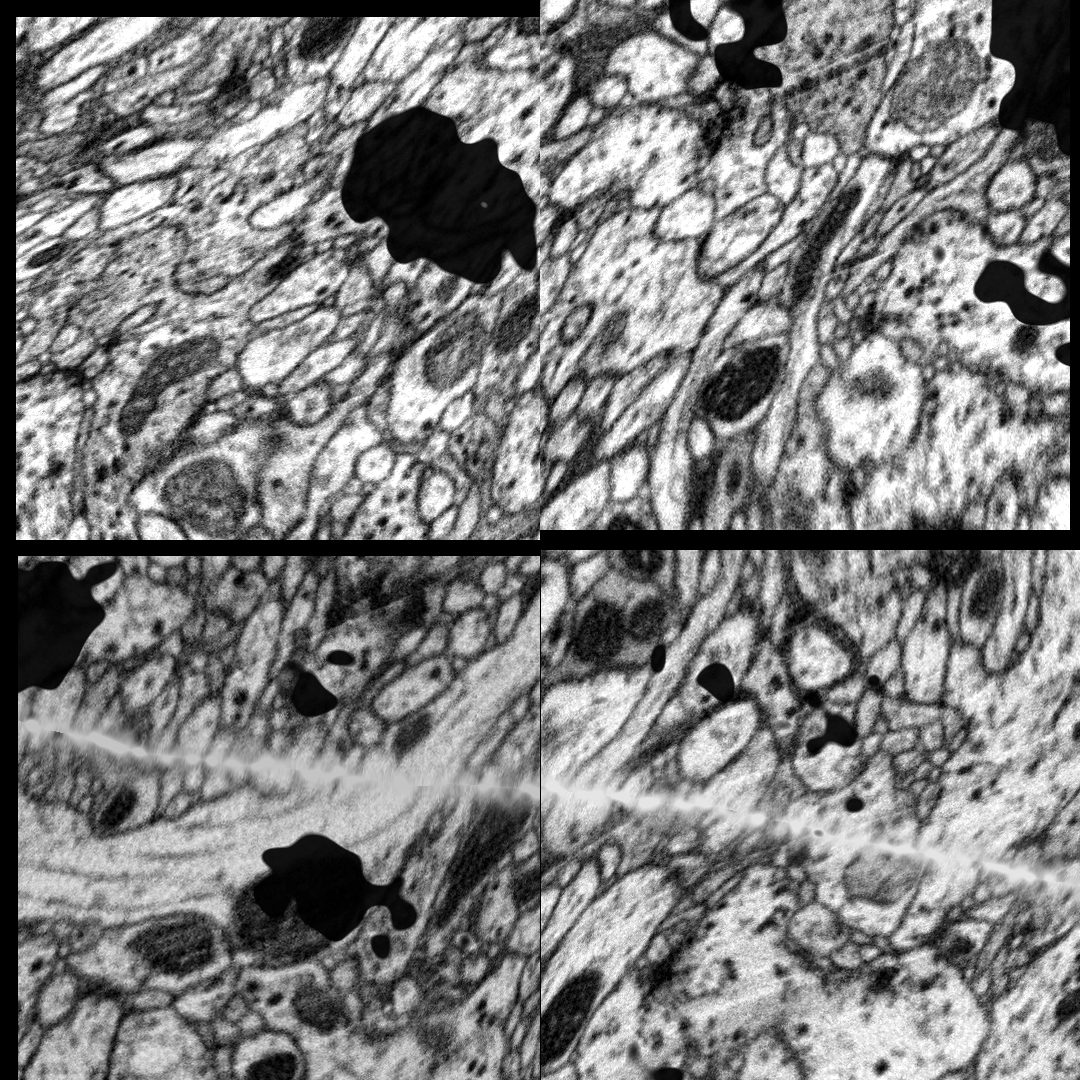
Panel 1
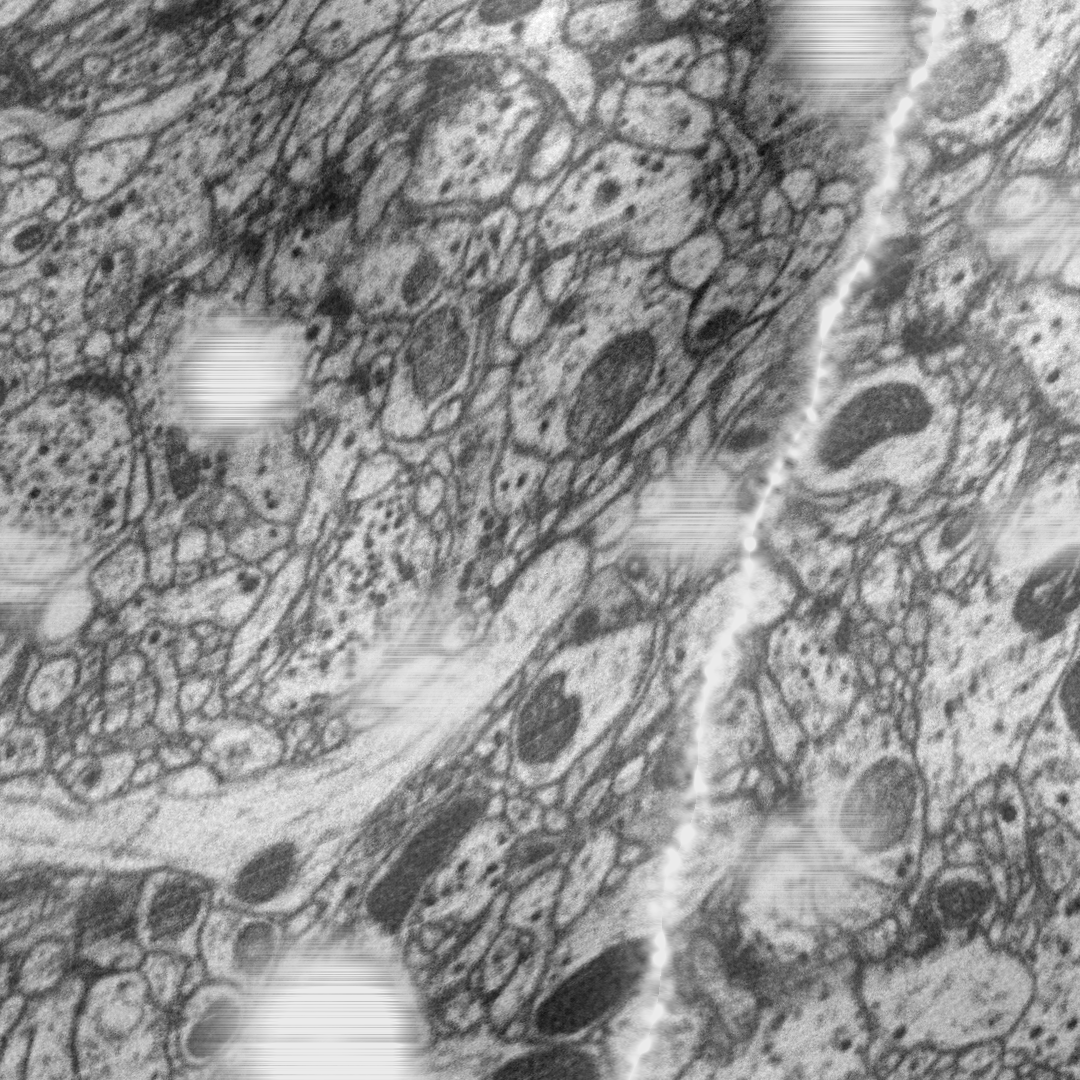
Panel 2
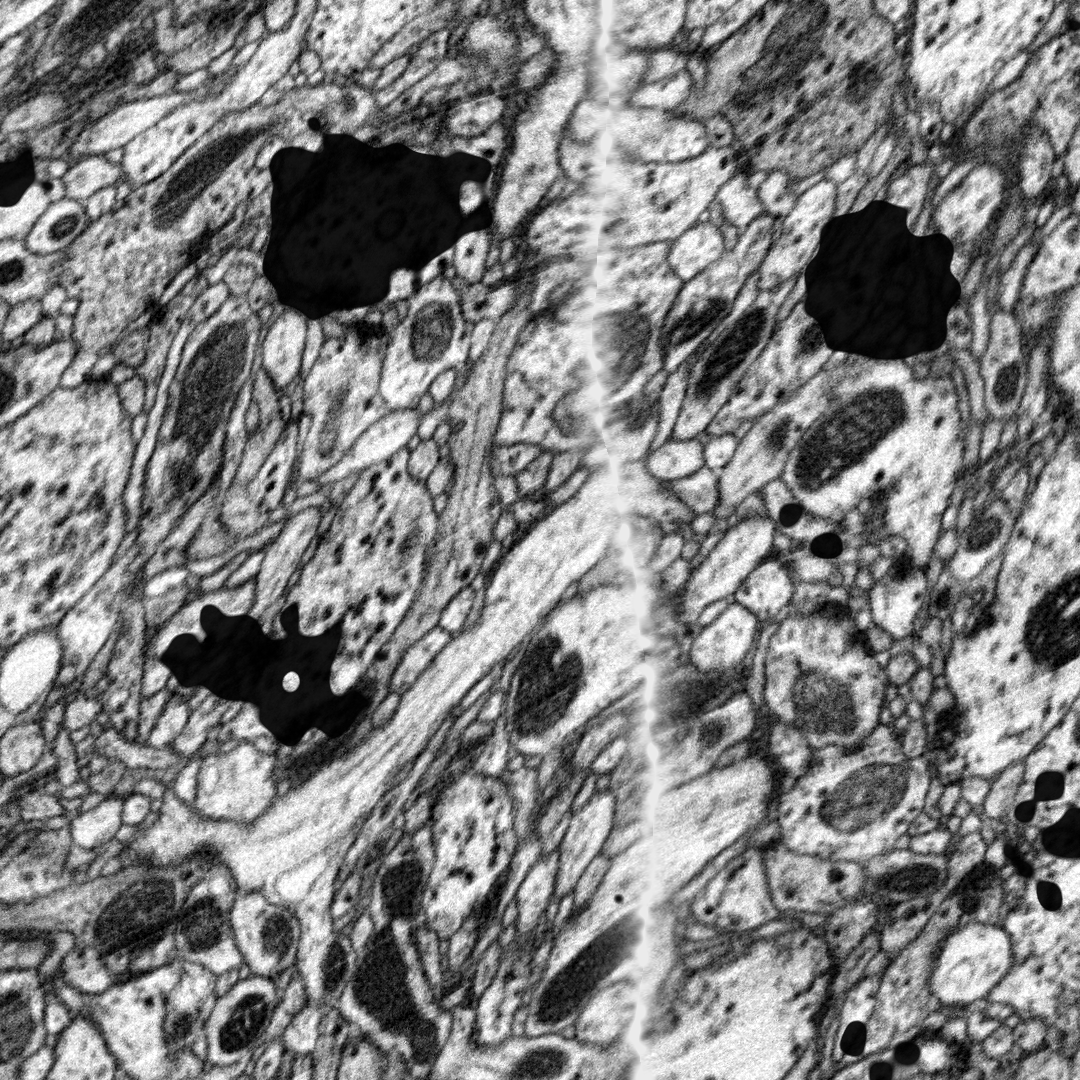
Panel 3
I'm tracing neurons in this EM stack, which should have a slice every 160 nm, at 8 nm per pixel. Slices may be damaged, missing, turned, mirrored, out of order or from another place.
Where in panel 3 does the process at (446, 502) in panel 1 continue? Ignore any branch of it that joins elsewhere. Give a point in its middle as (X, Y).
(426, 455)

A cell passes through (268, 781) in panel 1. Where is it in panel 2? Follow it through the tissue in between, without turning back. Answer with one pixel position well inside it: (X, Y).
(237, 747)

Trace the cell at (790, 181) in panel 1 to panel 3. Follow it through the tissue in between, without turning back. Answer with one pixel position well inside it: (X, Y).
(741, 206)

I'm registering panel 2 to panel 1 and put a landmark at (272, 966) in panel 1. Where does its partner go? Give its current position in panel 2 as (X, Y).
(225, 921)

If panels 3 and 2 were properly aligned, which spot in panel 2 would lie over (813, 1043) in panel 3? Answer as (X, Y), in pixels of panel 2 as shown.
(855, 1069)

